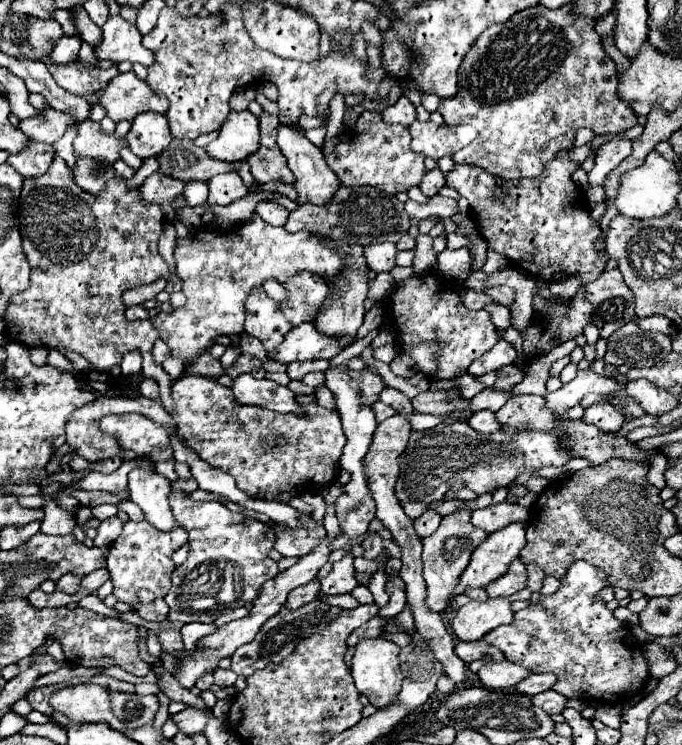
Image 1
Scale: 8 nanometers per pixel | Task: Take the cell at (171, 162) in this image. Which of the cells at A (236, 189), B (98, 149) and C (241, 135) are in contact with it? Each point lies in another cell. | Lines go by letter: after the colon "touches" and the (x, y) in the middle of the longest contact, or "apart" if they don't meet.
A: touches (220, 173)
B: apart
C: touches (218, 159)

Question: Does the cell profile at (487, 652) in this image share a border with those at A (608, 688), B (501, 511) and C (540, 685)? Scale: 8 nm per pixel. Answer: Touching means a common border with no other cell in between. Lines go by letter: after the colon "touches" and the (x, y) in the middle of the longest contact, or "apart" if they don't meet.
A: touches (495, 647)
B: apart
C: apart

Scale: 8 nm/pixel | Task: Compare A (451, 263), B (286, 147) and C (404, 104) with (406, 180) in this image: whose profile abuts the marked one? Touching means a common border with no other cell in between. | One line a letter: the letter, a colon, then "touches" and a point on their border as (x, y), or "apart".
A: apart
B: touches (332, 171)
C: touches (391, 124)

